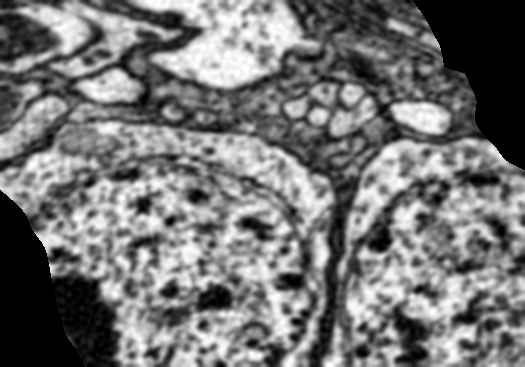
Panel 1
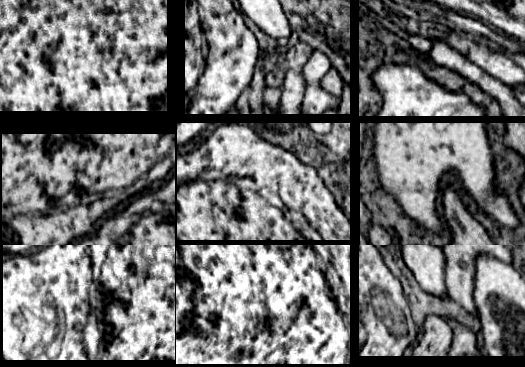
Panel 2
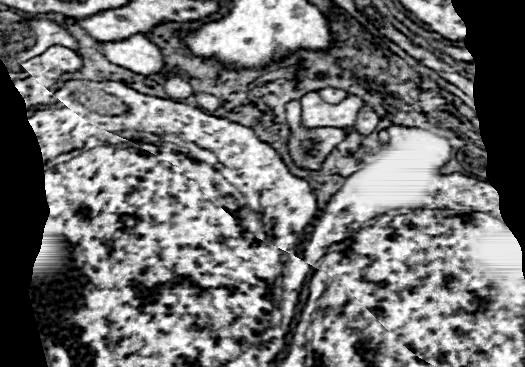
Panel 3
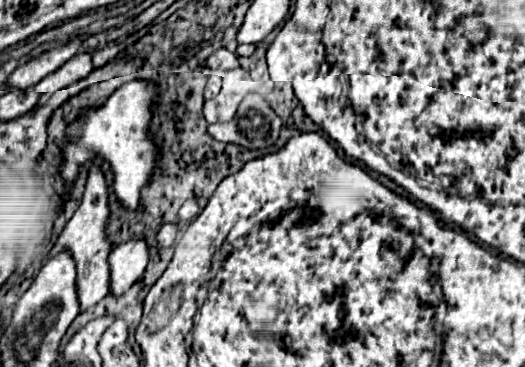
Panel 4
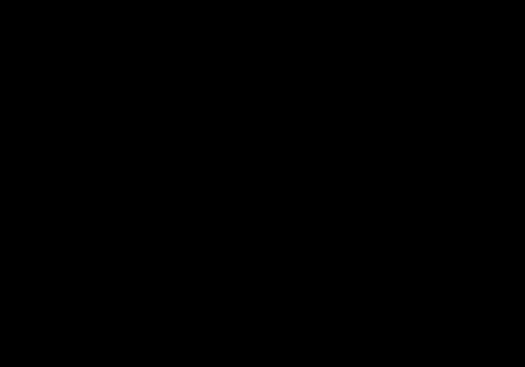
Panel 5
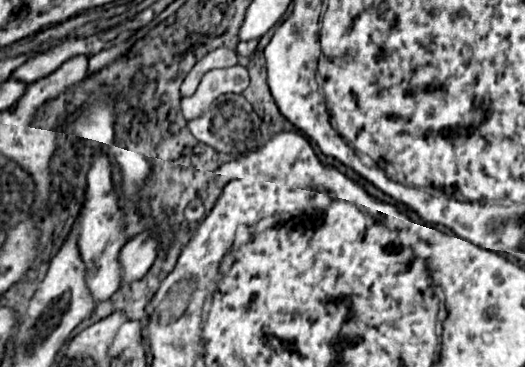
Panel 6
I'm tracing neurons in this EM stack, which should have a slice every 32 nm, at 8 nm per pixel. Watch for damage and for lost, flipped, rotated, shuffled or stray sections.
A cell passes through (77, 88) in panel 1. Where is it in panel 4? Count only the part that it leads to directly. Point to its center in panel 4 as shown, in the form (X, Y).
(128, 260)

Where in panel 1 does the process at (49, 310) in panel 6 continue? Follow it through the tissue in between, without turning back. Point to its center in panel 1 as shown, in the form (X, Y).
(14, 41)

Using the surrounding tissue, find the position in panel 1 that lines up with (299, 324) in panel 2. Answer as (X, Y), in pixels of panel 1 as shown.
(127, 217)

